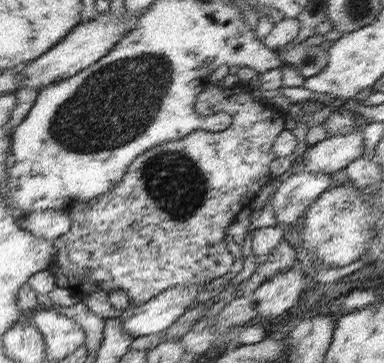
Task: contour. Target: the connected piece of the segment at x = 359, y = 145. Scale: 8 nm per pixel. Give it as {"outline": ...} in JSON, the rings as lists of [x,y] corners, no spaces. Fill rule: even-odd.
{"outline":[[[361,129],[345,135],[331,135],[305,152],[304,170],[314,174],[335,174],[344,170],[352,160],[360,157],[365,144]]]}

